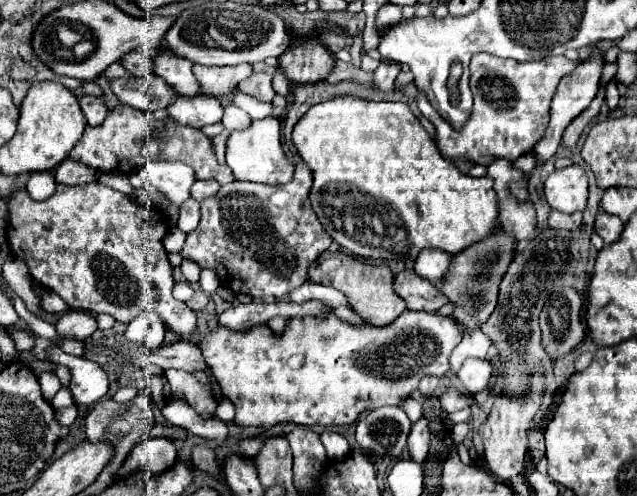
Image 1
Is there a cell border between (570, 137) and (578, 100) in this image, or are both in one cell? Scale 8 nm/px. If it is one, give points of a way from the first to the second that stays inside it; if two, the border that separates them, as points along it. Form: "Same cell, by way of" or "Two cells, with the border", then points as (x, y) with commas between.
Two cells, with the border (561, 144), (566, 127), (584, 109), (590, 106), (601, 84)

